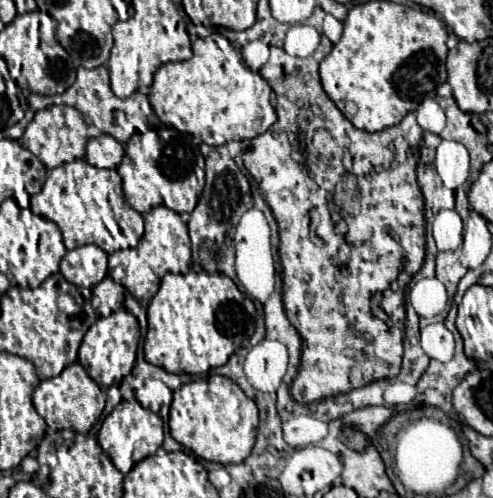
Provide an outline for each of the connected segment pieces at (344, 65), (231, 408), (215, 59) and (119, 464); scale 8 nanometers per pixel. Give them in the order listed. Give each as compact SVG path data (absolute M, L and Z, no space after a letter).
M366 1L348 11L344 33L332 51L320 63L320 79L326 95L346 115L346 119L364 131L382 131L398 125L420 101L428 95L434 97L436 89L446 81L446 47L448 31L444 21L426 9L412 9L392 1Z
M210 373L196 381L184 383L178 391L173 392L168 425L172 437L196 457L224 465L242 463L256 443L258 407L234 381Z
M206 37L206 39L198 39L196 43L192 43L192 51L194 55L188 61L166 63L154 73L154 83L148 91L148 99L150 99L154 113L160 117L162 123L182 133L200 135L206 145L218 147L234 139L240 139L240 141L254 139L256 135L264 133L276 121L276 111L270 101L270 95L272 95L270 85L256 71L250 71L244 65L240 51L236 47L232 47L232 53L228 53L220 49L216 41Z
M120 401L114 411L104 419L98 431L98 443L112 459L116 469L126 475L138 461L154 455L164 441L164 423L158 414L144 409L138 401Z

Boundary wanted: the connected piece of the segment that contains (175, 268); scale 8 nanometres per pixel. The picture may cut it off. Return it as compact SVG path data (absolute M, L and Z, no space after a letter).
M154 207L144 215L146 231L135 248L116 251L108 257L108 276L124 285L138 301L150 301L166 273L188 273L191 269L191 242L187 224L168 207Z

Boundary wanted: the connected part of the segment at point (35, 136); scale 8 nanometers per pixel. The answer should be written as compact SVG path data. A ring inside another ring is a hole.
M52 105L52 107L46 107L46 109L42 109L42 111L38 111L34 115L34 119L26 127L20 143L28 151L32 151L46 165L46 169L54 169L58 165L70 163L74 159L82 159L84 157L86 143L88 143L86 121L84 121L82 113L78 109L74 109L74 107Z

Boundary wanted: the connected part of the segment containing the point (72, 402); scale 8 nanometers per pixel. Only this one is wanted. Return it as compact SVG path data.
M80 363L68 365L60 375L44 379L34 391L34 407L44 417L48 428L54 431L72 429L78 433L88 433L90 427L100 419L106 403L106 393L96 385L84 371Z

